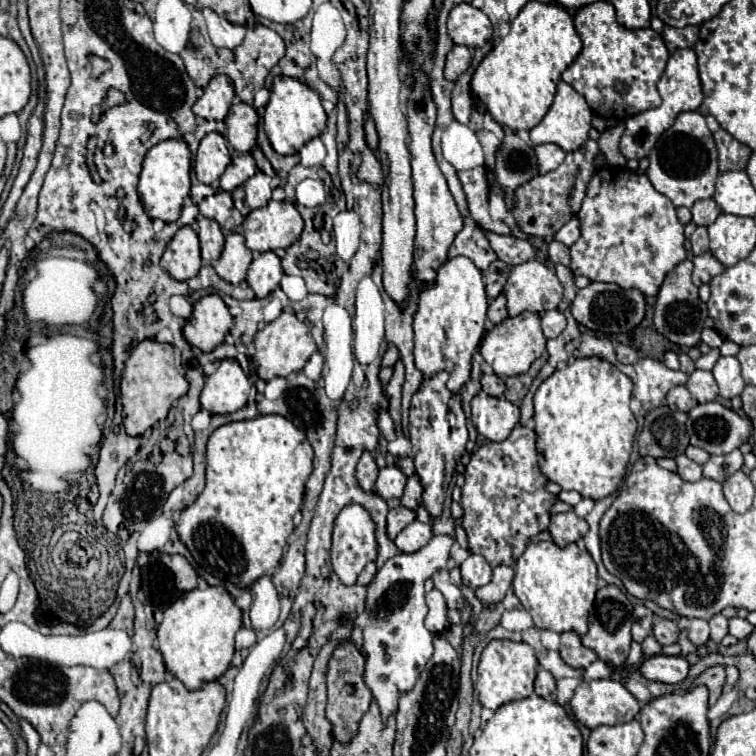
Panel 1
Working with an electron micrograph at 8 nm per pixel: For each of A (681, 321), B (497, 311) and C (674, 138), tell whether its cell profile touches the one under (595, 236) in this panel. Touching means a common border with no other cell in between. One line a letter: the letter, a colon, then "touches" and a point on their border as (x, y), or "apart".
A: touches (667, 274)
B: apart
C: touches (659, 191)

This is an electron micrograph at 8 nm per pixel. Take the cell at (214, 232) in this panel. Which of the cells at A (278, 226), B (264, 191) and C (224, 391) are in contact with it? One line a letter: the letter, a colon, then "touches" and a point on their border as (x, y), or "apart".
A: apart
B: apart
C: apart

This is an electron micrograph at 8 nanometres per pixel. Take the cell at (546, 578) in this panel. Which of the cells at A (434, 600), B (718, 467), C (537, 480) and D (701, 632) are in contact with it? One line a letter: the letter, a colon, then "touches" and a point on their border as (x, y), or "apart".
A: apart
B: apart
C: touches (523, 552)
D: apart

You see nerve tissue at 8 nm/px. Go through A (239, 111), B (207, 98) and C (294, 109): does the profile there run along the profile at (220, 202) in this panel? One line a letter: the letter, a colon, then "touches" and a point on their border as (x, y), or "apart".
A: apart
B: apart
C: apart

